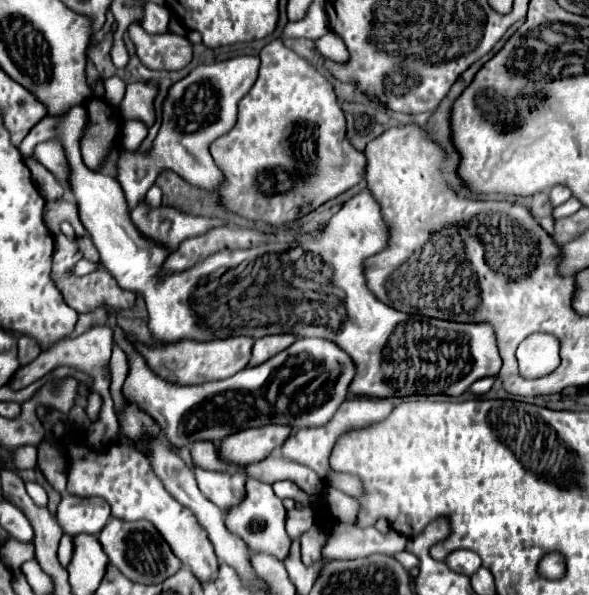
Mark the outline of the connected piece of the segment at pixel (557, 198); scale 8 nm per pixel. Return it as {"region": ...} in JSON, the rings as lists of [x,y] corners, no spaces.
{"region":[[[558,184],[558,186],[554,186],[554,188],[552,188],[552,192],[550,192],[550,202],[552,202],[554,206],[560,206],[560,204],[564,204],[570,196],[572,196],[570,188],[566,188],[566,186]]]}

